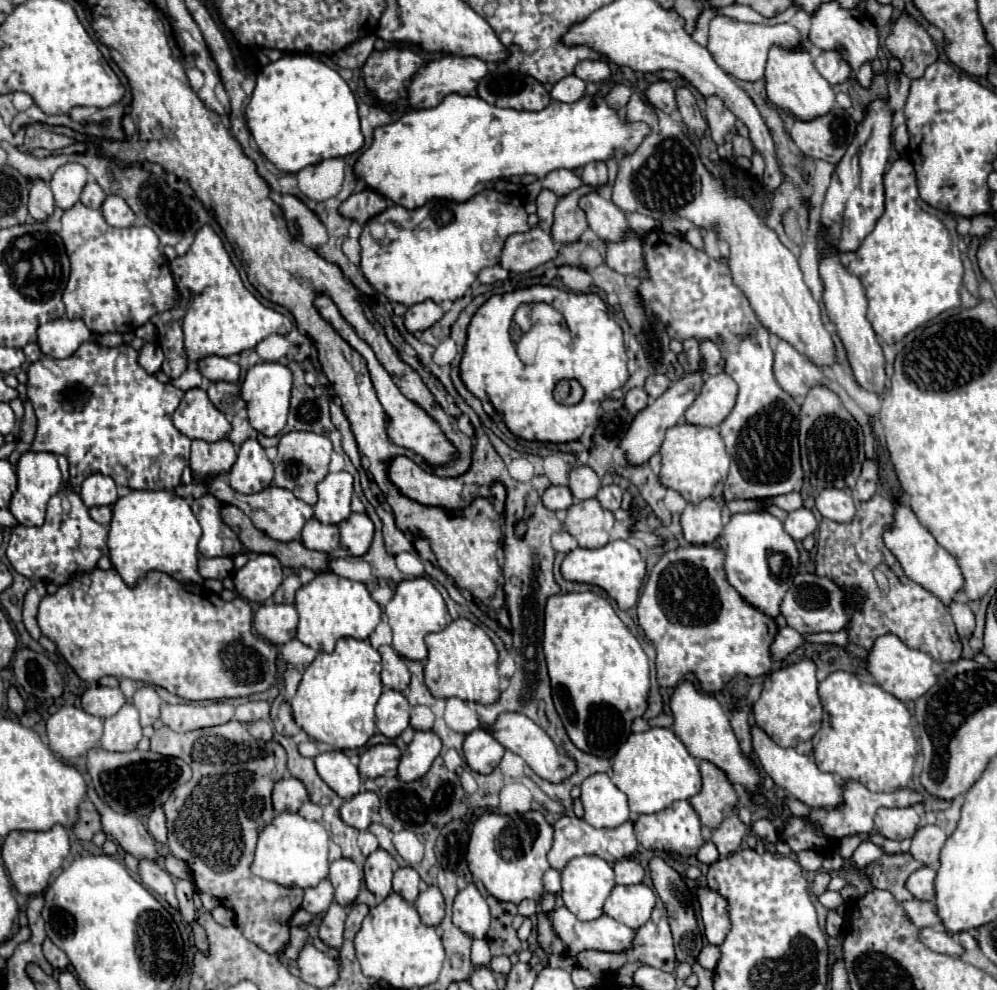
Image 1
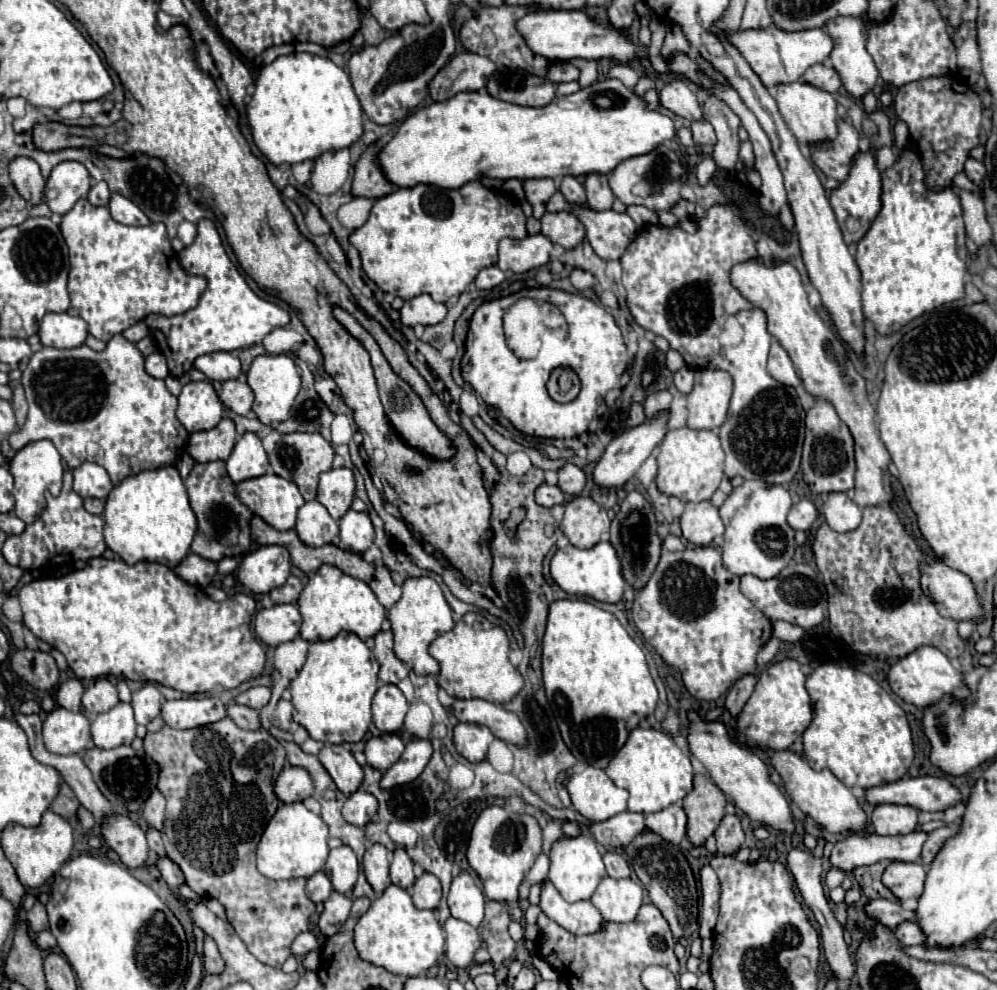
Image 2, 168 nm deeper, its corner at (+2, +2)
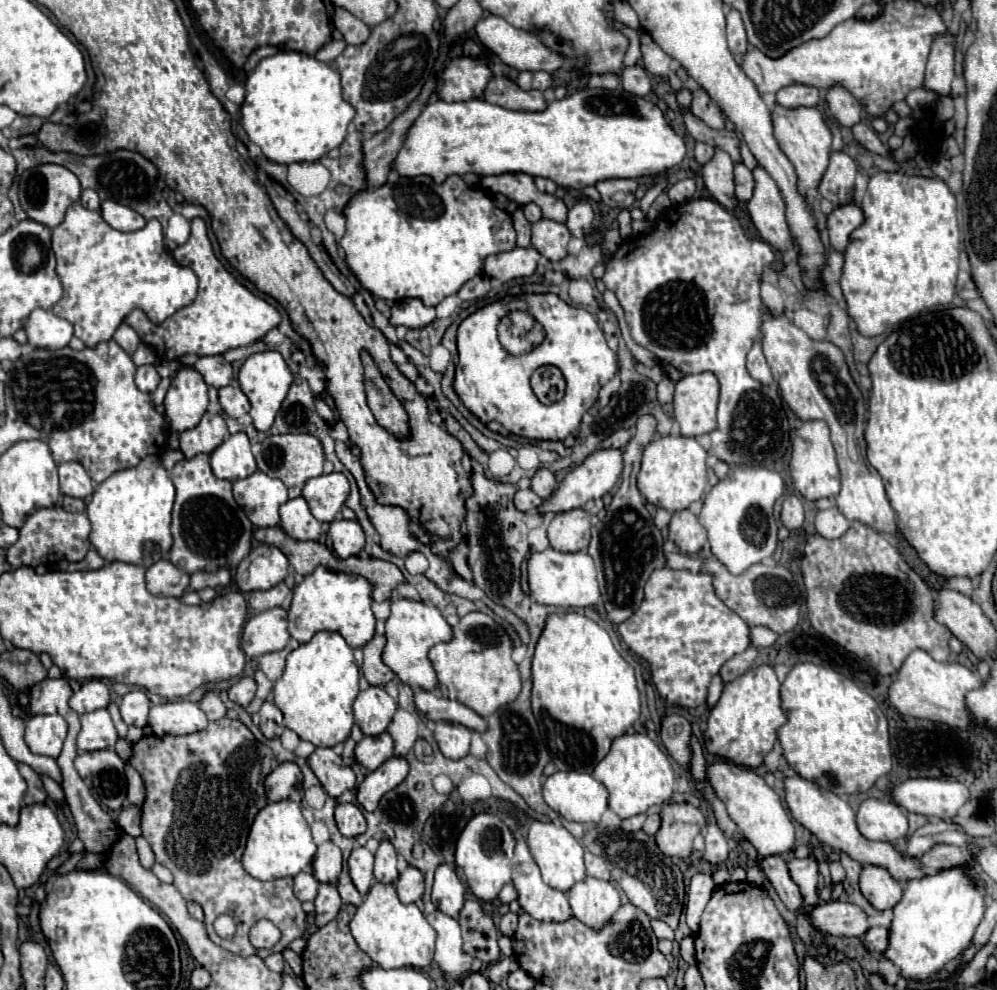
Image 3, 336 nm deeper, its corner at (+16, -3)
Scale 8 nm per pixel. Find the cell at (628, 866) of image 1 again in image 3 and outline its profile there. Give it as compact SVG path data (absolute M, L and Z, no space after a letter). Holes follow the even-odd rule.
M586 853L584 855L584 863L586 863L586 875L596 877L596 879L604 879L604 881L610 879L610 869L606 867L606 863L604 863L602 857Z

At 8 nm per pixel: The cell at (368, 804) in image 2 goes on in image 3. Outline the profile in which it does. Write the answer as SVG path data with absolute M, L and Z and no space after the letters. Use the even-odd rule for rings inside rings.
M354 803L336 805L336 823L344 837L358 837L366 831L366 819L362 809Z

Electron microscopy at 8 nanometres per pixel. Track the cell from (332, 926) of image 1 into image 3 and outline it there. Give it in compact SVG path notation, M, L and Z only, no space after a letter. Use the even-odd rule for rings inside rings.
M320 883L318 897L316 897L314 905L316 905L316 925L318 927L332 921L338 915L340 905L342 905L336 885L334 883Z

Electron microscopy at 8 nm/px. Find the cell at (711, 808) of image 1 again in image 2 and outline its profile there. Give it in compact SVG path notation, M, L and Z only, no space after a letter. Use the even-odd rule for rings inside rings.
M696 774L694 790L684 798L684 810L688 814L688 840L702 846L726 814L726 796L706 774Z

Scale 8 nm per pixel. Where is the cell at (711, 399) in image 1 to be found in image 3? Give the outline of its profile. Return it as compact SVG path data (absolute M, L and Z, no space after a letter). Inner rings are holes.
M710 371L686 375L676 383L674 419L678 421L682 435L696 437L716 429L718 391L718 379Z

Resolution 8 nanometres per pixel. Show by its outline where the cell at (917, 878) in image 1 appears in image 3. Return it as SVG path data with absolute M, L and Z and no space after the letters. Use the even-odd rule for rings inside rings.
M866 865L860 873L860 891L878 911L892 909L902 897L902 885L884 867Z

